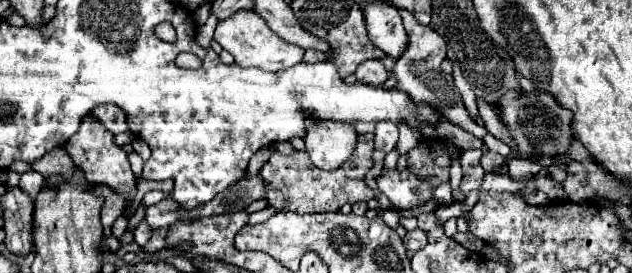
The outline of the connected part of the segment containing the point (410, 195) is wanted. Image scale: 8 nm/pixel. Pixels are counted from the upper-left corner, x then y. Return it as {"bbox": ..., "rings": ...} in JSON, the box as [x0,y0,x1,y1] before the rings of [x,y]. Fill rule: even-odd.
{"bbox":[376,170,432,210],"rings":[[[384,170],[380,176],[376,176],[376,184],[382,194],[388,196],[388,200],[402,210],[418,208],[426,202],[430,202],[432,196],[432,182],[426,178],[418,178],[412,170]]]}

